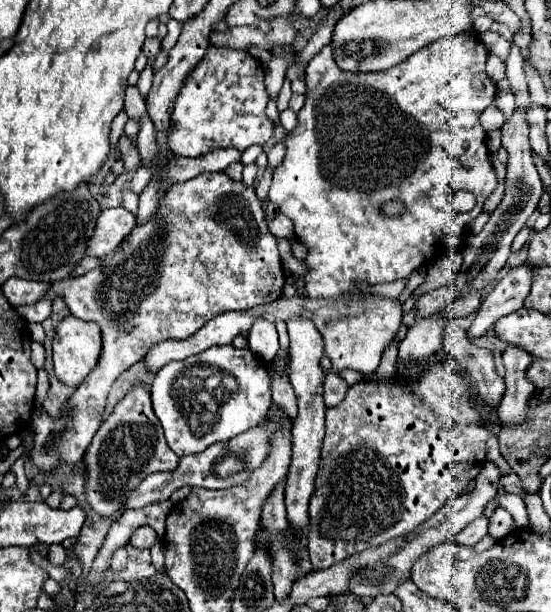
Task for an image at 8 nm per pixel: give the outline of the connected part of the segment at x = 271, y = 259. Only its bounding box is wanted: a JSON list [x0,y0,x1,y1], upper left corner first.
[16,173,284,475]

